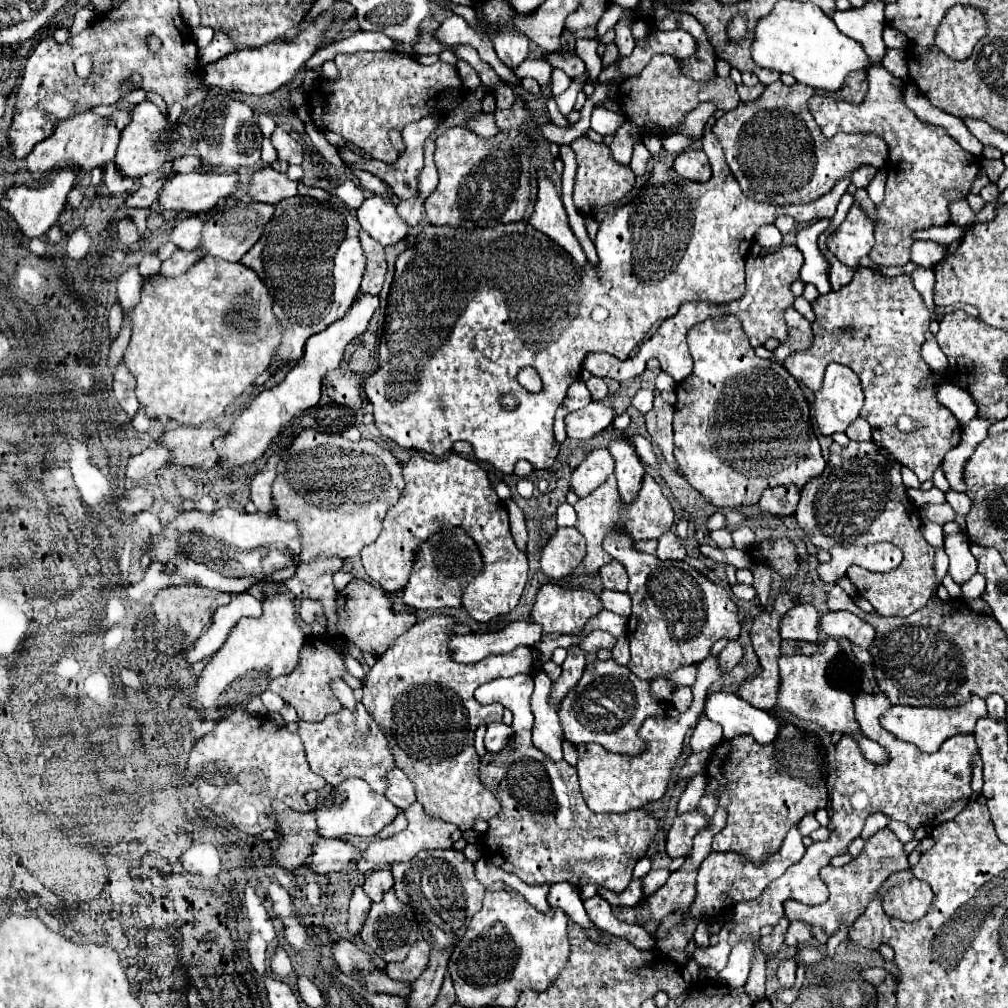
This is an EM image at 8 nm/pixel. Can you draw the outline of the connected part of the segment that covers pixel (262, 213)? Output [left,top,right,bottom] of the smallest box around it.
[161,201,273,277]

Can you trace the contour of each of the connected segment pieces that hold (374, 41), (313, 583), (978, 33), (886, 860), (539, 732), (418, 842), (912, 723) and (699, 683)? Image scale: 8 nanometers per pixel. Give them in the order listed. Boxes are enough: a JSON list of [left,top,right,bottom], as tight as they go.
[[307,31,393,69],[283,559,341,625],[935,5,987,61],[785,827,909,935],[531,669,563,761],[355,803,461,873],[881,697,985,753],[577,655,723,813]]

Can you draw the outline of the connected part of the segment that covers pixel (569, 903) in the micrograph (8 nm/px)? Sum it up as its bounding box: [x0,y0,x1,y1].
[547,883,599,941]

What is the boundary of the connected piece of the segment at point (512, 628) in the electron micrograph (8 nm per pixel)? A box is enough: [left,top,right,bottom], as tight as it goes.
[447,621,543,663]

